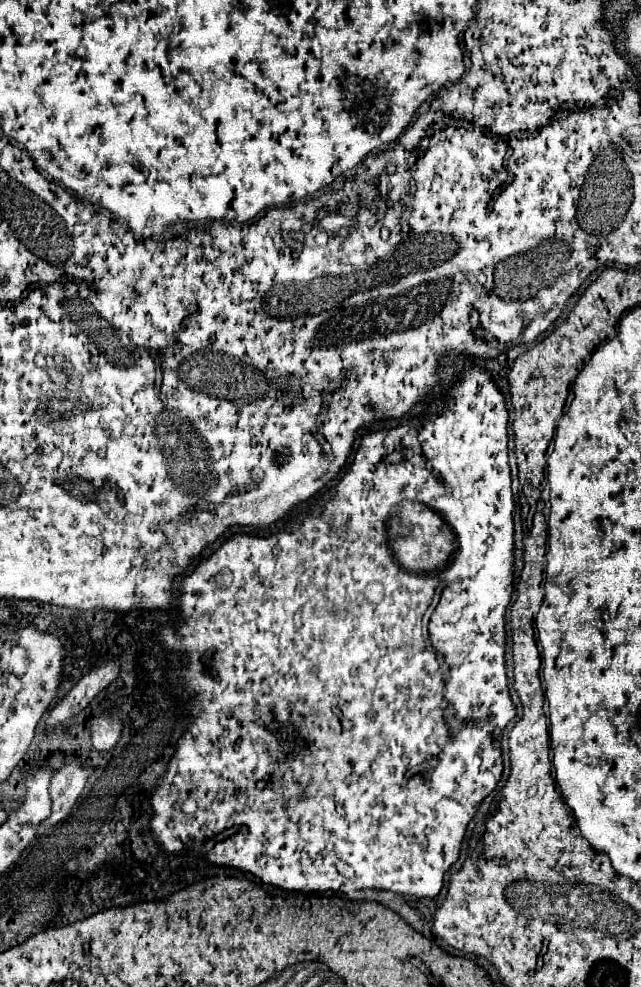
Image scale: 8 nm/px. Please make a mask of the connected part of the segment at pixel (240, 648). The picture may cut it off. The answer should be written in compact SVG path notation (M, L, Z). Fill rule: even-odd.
M479 367L465 369L457 385L451 387L449 409L437 415L437 425L431 425L431 433L429 433L433 437L431 455L423 451L425 461L417 461L413 457L415 453L407 451L407 447L385 447L383 433L369 433L363 437L349 473L335 487L325 492L325 500L331 499L333 507L325 507L325 511L319 517L307 517L301 529L293 533L271 535L271 537L257 537L257 535L247 535L247 533L233 535L211 557L201 561L199 567L189 577L183 579L181 605L179 605L181 625L177 629L165 627L161 641L165 643L167 649L189 655L189 663L185 665L185 669L179 669L177 661L173 661L173 669L177 671L177 675L171 673L169 681L183 687L183 689L177 689L179 697L187 697L189 701L197 701L197 703L187 705L187 711L193 717L191 725L187 727L183 737L177 741L177 749L169 761L169 769L163 775L163 779L159 779L151 795L153 833L165 851L181 851L185 839L205 841L205 839L213 839L223 829L235 827L235 833L231 837L227 837L224 842L215 843L215 846L207 853L206 859L217 865L229 865L229 867L249 871L257 875L261 881L271 883L275 887L289 889L289 891L303 891L303 893L329 891L329 889L341 891L341 893L351 893L357 889L387 889L387 891L407 893L415 897L439 895L443 887L443 873L459 857L459 849L461 849L461 841L463 841L469 817L475 815L475 809L479 807L479 803L497 787L497 781L501 779L501 773L503 773L501 745L499 745L501 731L515 717L515 705L511 701L507 675L505 675L505 643L507 643L505 612L511 601L511 593L513 593L513 509L515 509L507 452L507 417L509 415L507 415L505 399L495 387L495 383L491 381L491 377ZM403 499L431 501L431 509L437 511L447 521L451 531L457 535L457 549L453 557L449 559L451 562L447 563L441 599L427 625L431 647L427 645L423 637L421 619L427 609L427 603L432 601L434 594L432 585L439 585L441 579L435 572L418 573L403 569L393 557L387 545L387 537L385 537L385 519L391 511L391 505ZM225 571L229 571L231 575L227 577ZM373 581L385 587L385 597L379 603L369 603L367 597L363 595L365 587ZM208 649L215 651L215 657L208 665L206 664L208 667L206 672L202 671L200 657L204 656L201 654L202 650ZM447 703L451 703L455 719L457 719L457 733L453 741L445 739L447 735L451 735L451 728L444 720ZM333 707L339 707L341 713L349 721L353 721L351 731L345 731L341 727L341 721L333 713ZM267 715L271 717L271 723L279 723L279 725L267 727ZM427 725L431 725L431 731L424 731ZM239 737L241 737L241 751L235 753L235 743ZM437 755L439 755L439 763L433 769L429 771L421 769L421 771L411 773L413 767ZM191 795L193 795L193 807L183 807Z

